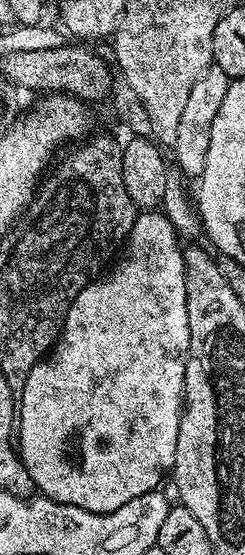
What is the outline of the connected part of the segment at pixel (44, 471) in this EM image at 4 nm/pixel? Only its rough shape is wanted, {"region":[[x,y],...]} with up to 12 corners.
{"region":[[138,212],[121,269],[19,391],[38,494],[110,513],[175,463],[185,254]]}

